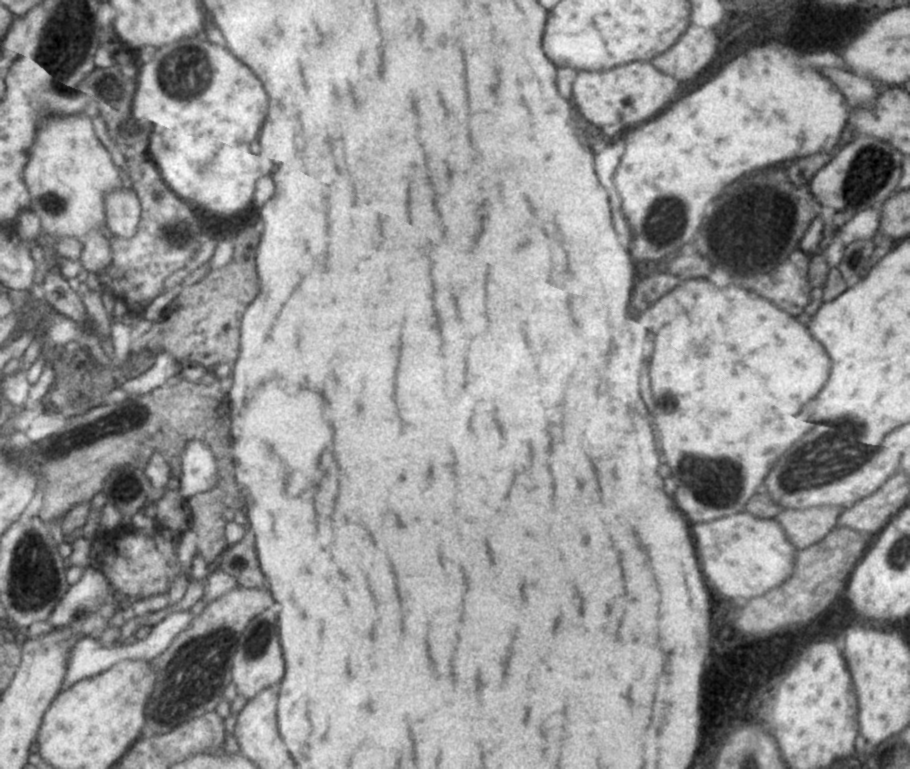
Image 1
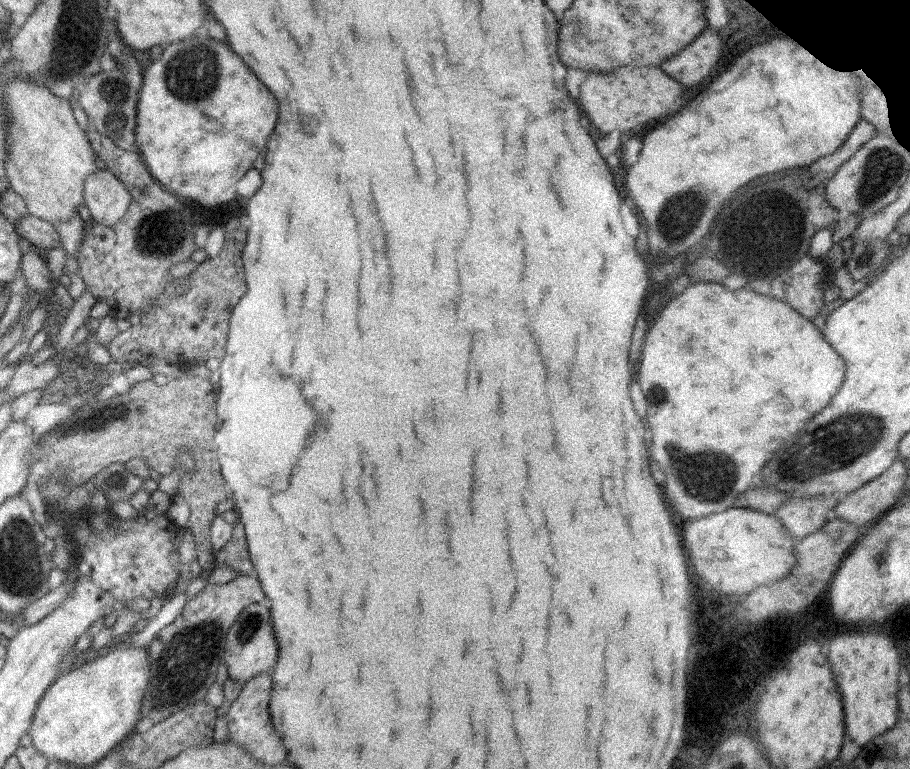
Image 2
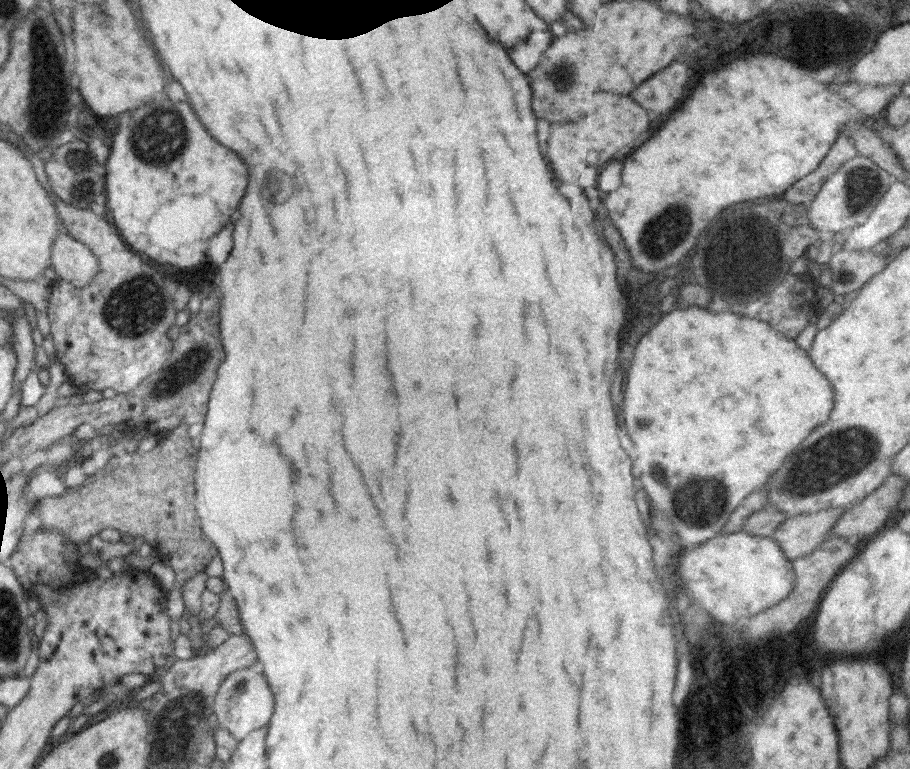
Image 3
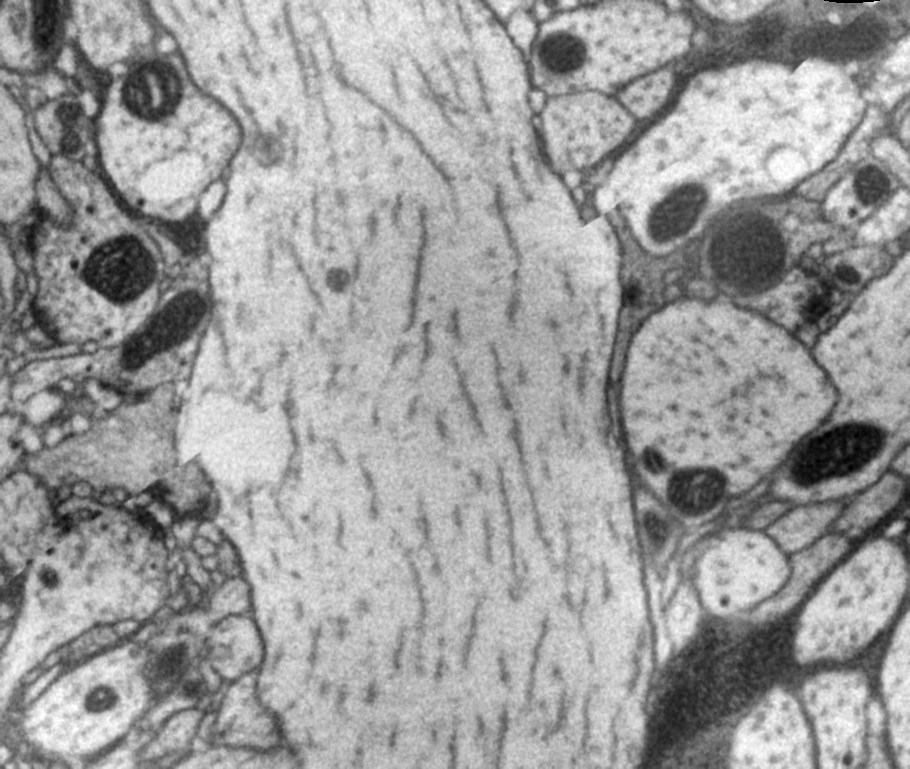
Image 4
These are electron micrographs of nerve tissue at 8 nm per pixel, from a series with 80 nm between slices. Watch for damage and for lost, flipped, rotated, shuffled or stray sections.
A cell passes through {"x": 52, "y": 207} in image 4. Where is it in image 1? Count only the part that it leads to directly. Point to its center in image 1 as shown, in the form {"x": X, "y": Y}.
{"x": 123, "y": 211}

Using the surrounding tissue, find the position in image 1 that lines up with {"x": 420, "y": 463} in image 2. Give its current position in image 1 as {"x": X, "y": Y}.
{"x": 431, "y": 468}

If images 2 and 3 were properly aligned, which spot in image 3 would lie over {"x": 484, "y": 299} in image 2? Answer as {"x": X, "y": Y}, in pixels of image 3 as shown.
{"x": 462, "y": 357}

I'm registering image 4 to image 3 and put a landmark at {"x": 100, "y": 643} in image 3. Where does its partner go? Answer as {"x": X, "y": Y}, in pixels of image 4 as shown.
{"x": 92, "y": 584}

